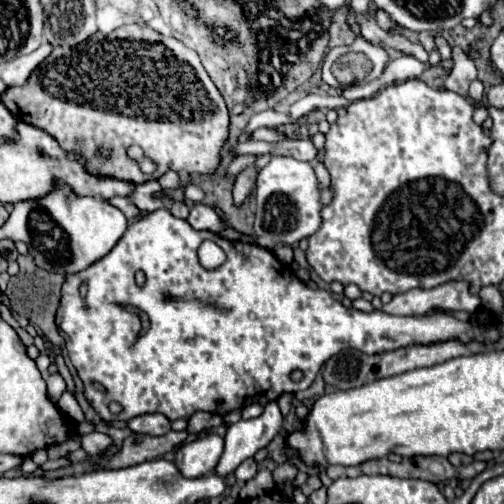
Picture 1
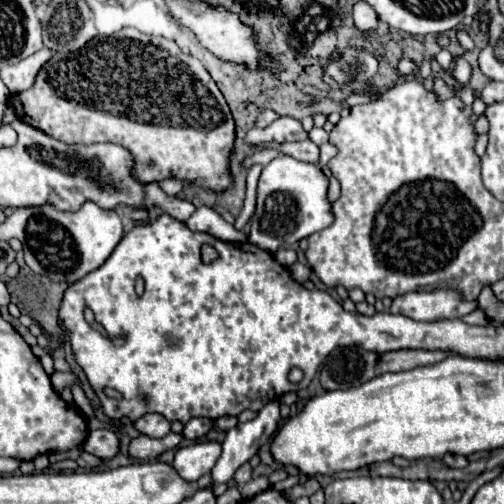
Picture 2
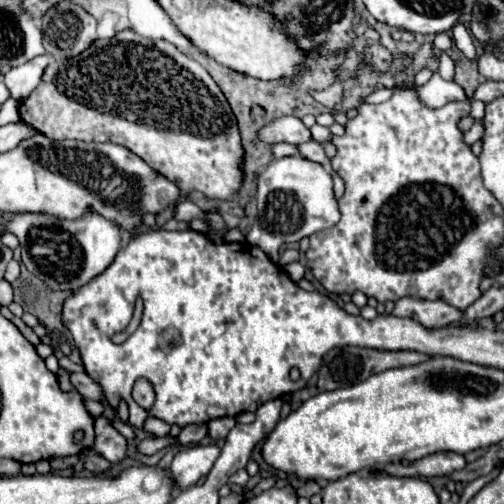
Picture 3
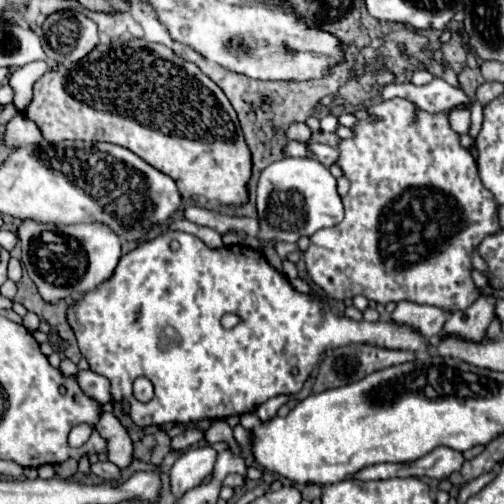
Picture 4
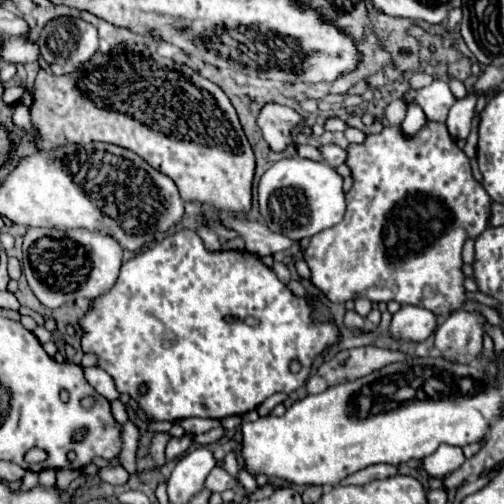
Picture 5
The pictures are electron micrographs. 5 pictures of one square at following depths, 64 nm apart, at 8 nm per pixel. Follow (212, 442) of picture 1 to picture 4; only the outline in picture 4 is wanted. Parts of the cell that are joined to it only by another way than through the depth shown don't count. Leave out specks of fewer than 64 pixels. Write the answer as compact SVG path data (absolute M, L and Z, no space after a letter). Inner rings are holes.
M198 446L182 452L170 470L172 494L180 498L190 488L200 486L202 480L210 476L216 456L218 454L212 446Z

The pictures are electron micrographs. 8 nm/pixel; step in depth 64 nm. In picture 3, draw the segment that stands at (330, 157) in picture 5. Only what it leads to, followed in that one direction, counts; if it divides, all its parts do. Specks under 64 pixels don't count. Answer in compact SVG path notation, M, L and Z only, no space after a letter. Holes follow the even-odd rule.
M310 140L310 142L304 142L304 144L298 144L298 154L306 160L312 160L312 162L318 162L318 164L324 164L328 158L324 156L324 150L322 150L322 144Z

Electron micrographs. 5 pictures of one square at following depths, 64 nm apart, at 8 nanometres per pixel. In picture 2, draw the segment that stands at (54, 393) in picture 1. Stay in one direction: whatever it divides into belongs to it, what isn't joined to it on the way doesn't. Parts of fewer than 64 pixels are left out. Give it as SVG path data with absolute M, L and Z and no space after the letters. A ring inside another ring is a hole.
M68 370L68 372L54 372L54 374L50 376L50 382L52 382L52 386L54 386L56 392L62 392L64 386L76 384L76 376L74 376L70 370Z

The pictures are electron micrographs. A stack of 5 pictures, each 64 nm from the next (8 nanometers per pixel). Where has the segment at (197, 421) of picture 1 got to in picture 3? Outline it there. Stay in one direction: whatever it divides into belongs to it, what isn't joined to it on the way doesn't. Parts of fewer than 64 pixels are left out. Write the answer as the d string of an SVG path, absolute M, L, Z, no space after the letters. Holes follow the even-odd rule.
M188 424L182 428L178 442L180 444L198 444L208 434L208 424Z

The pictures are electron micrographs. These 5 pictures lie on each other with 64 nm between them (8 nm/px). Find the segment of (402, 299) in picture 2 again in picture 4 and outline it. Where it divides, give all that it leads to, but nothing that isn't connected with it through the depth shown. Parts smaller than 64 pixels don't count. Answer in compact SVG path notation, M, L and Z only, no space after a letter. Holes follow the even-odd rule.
M408 300L398 302L396 310L392 312L394 322L408 324L428 338L438 336L442 332L442 326L448 320L448 316L450 316L448 310L428 306L428 304L416 304L416 302L408 302Z

